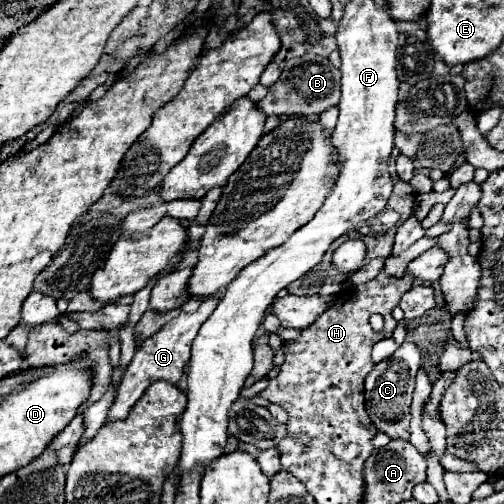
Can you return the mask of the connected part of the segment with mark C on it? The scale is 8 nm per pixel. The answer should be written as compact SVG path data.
M404 342L390 358L374 364L372 372L364 380L366 412L374 422L374 426L380 432L386 432L390 438L404 438L404 440L410 438L410 402L418 370L420 370L420 352L416 344Z

